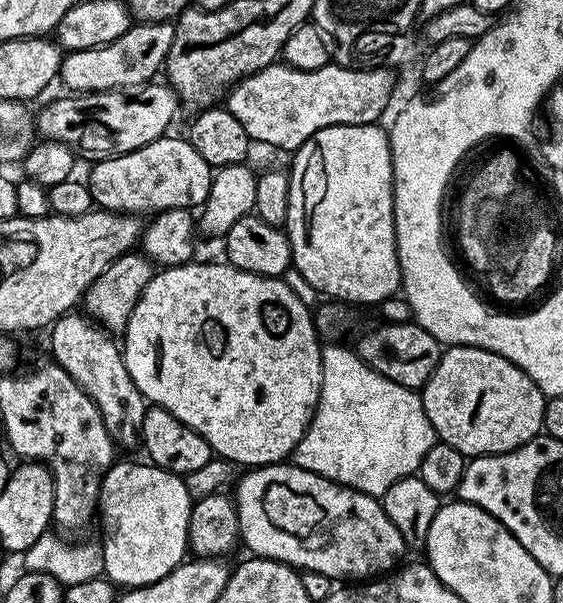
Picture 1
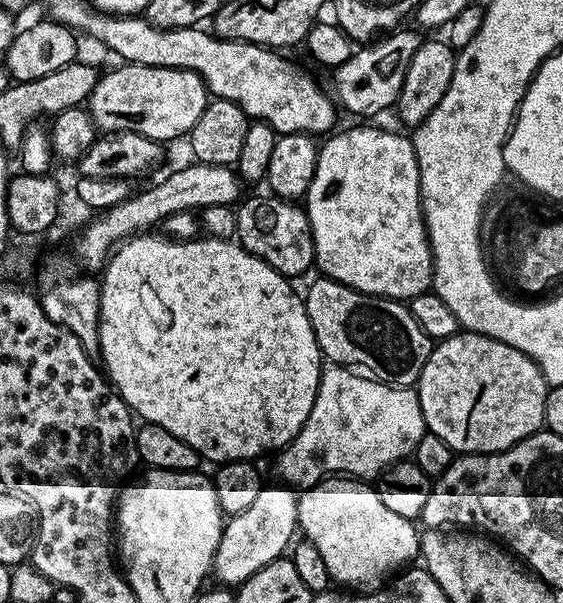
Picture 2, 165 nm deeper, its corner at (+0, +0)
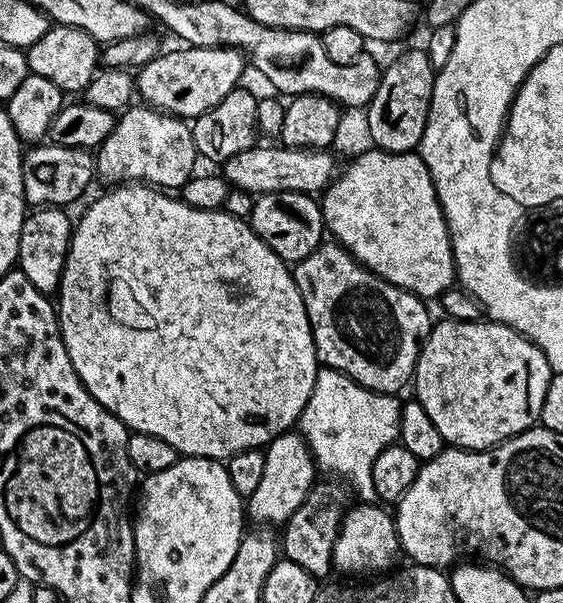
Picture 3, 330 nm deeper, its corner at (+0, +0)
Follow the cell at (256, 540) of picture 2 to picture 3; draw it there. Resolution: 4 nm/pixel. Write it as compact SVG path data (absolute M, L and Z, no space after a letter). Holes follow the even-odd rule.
M289 430L278 438L274 438L263 449L266 467L260 485L254 494L246 497L246 516L249 521L257 520L260 524L277 524L283 526L288 519L306 502L308 491L317 483L318 469L316 459L312 456L308 444L299 431Z

